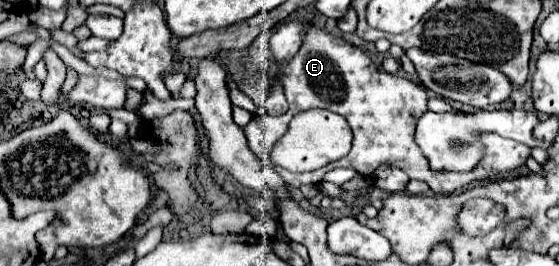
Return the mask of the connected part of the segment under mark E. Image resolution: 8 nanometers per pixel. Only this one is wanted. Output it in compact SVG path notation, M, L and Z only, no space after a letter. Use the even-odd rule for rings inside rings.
M319 27L307 33L307 41L303 41L301 49L287 63L287 69L281 73L281 85L289 103L289 111L281 117L261 115L257 123L249 123L247 127L243 127L243 131L247 137L249 149L259 157L259 161L263 161L263 165L271 167L275 173L279 173L285 185L291 185L291 187L317 185L323 181L323 175L333 167L351 167L365 177L373 177L377 167L395 165L403 169L409 175L409 179L425 181L435 195L451 195L475 181L487 181L495 175L505 175L513 169L519 169L531 157L531 147L519 141L505 139L497 133L479 133L477 139L483 145L483 157L471 171L461 171L461 173L433 171L429 167L427 157L421 153L419 145L415 143L415 125L419 117L427 111L427 99L429 99L427 91L417 83L413 83L411 79L379 71L379 67L371 61L371 57L365 55L359 47L349 45L341 37L335 37ZM311 107L325 107L329 111L343 115L349 121L355 135L353 149L343 159L331 165L325 165L311 173L293 175L271 163L271 149L275 141L287 131L291 113L299 113ZM277 125L279 125L279 133L277 133Z

